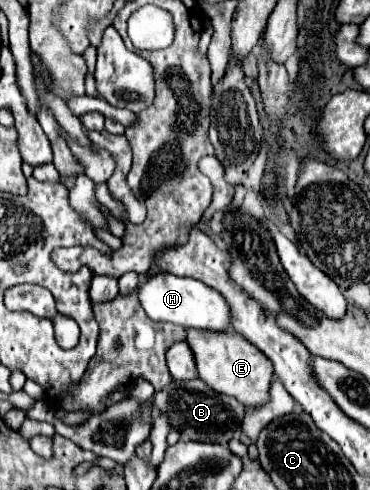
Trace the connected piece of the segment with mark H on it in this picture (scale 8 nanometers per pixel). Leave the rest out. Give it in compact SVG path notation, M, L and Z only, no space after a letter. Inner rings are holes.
M148 273L140 277L138 285L138 301L146 315L152 321L168 321L182 327L194 329L210 329L210 331L226 331L230 329L230 309L224 297L206 287L202 281L194 281L190 277L178 277L170 273Z

